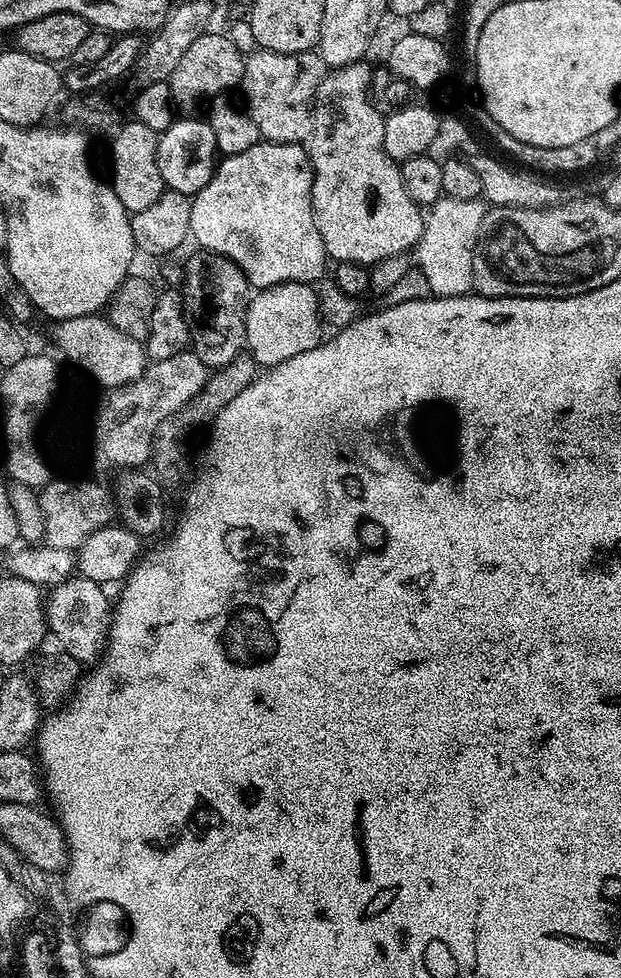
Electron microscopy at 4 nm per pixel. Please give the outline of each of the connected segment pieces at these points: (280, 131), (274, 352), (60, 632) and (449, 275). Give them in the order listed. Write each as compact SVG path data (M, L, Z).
M256 50L245 59L244 76L238 88L239 91L244 91L243 107L248 116L254 118L254 126L258 126L260 135L265 141L273 144L299 144L307 141L312 132L312 106L316 98L316 88L324 77L325 71L325 62L316 50L298 54Z
M282 283L257 291L250 299L247 310L248 352L262 368L276 367L321 343L323 327L313 326L319 311L319 295L311 285Z
M72 576L55 587L54 598L45 601L45 623L49 633L54 634L60 648L81 664L93 663L107 643L111 624L112 604L107 600L101 583L81 576Z
M449 196L436 201L427 209L424 229L414 249L418 270L426 274L433 297L466 296L473 291L474 246L482 230L486 204L479 200L455 200Z

